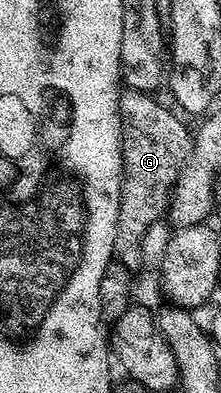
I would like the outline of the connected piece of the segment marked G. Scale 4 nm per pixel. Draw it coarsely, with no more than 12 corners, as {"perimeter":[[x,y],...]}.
{"perimeter":[[126,88],[116,260],[170,207],[192,145],[177,111]]}

